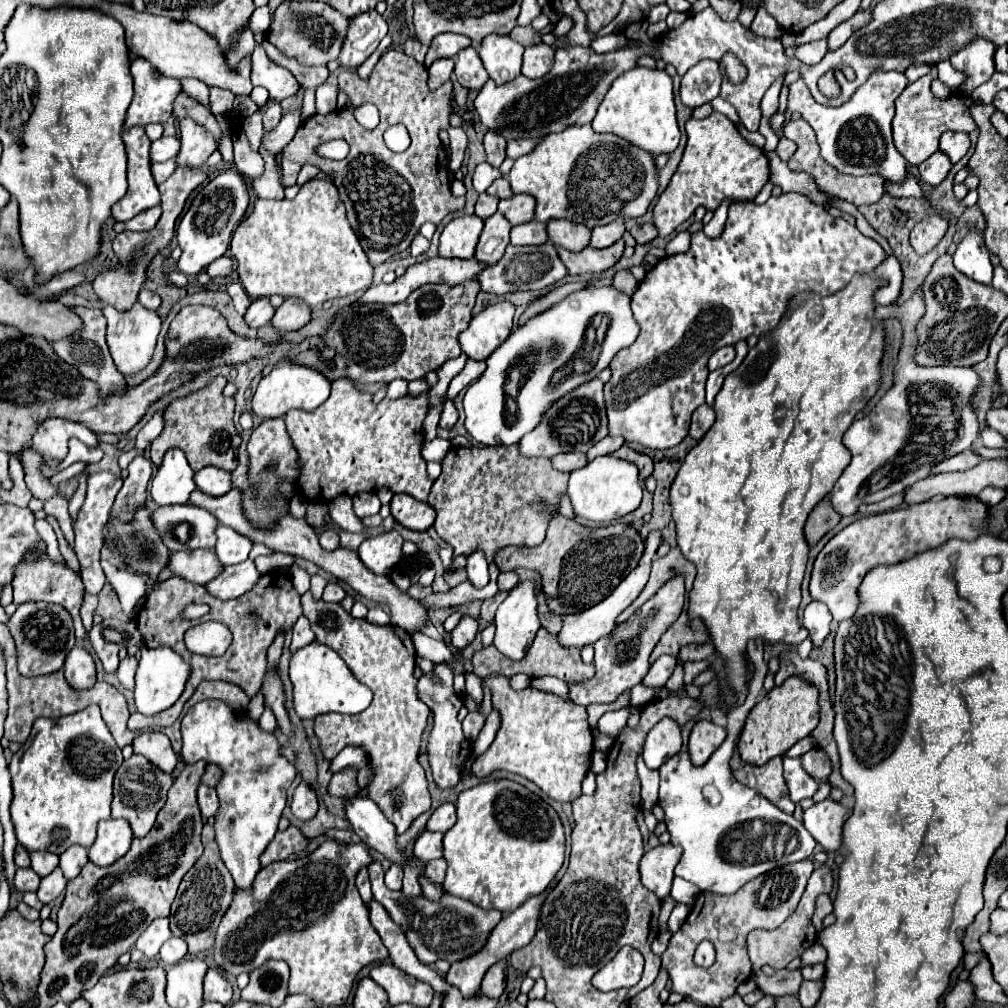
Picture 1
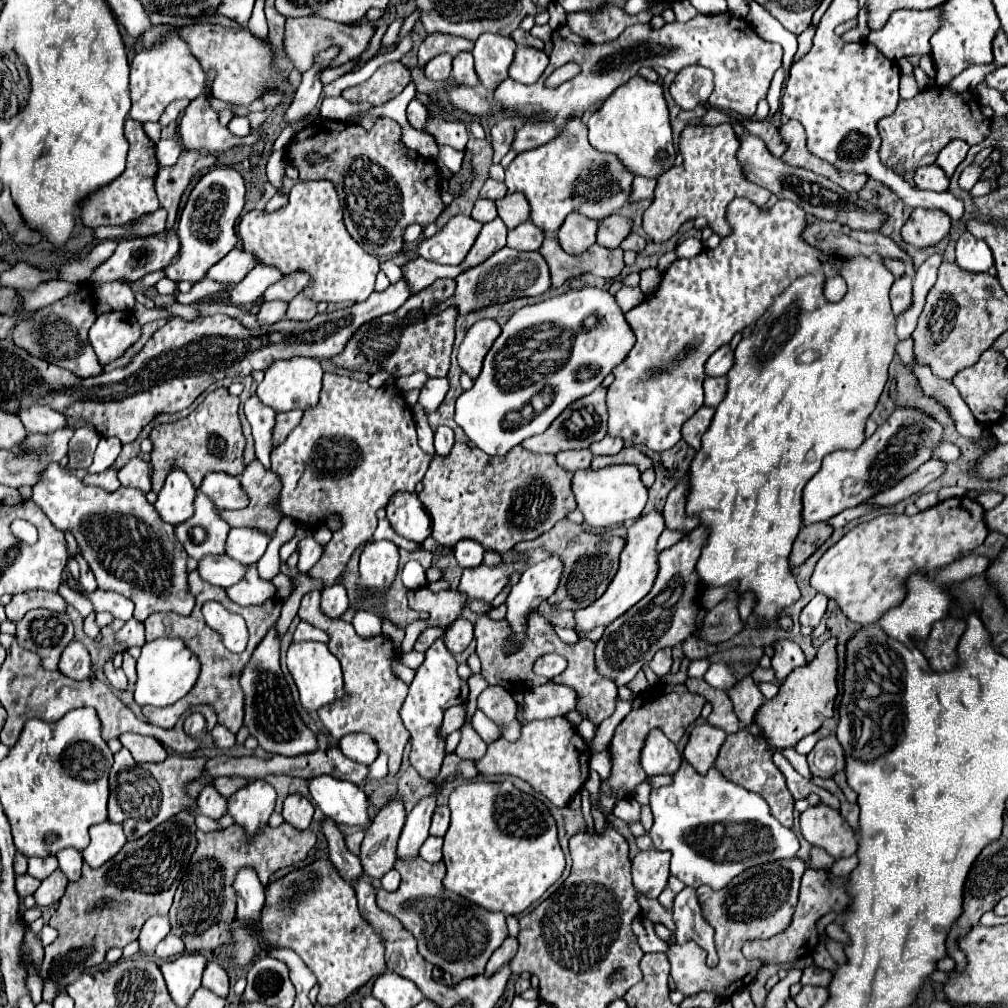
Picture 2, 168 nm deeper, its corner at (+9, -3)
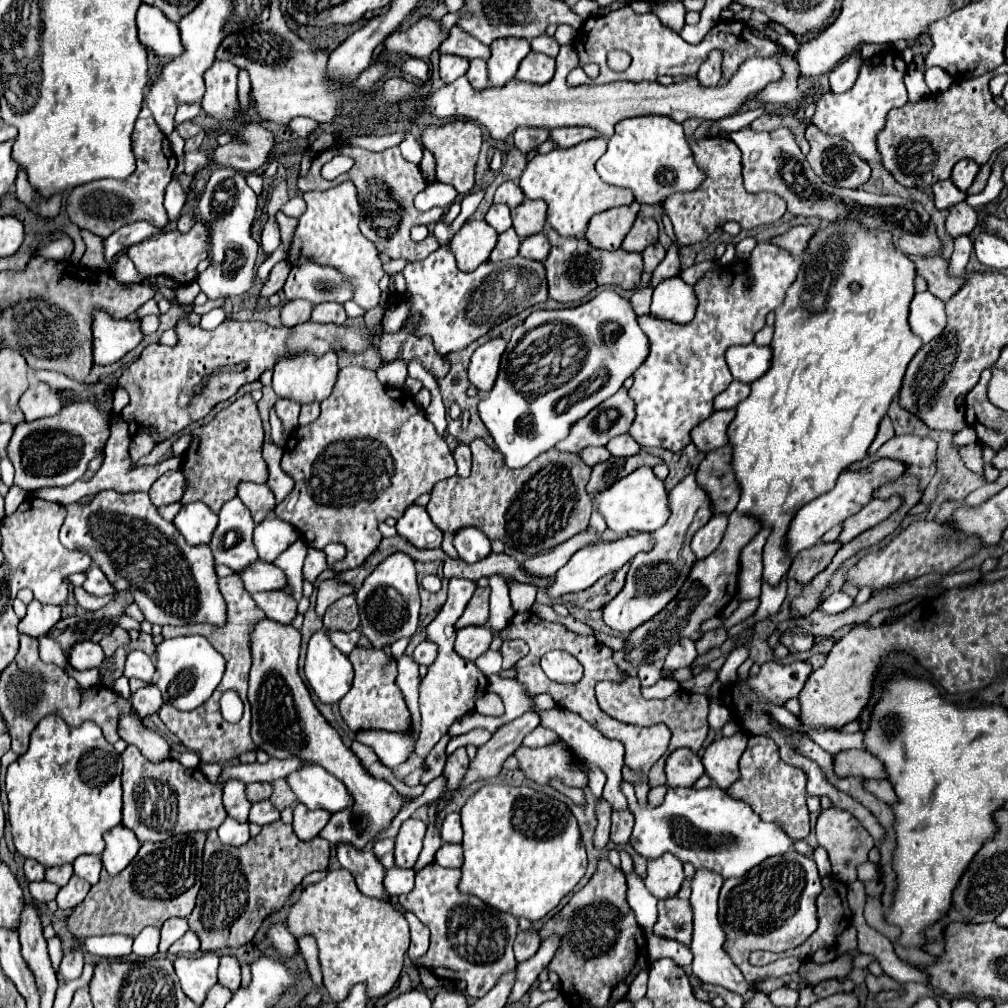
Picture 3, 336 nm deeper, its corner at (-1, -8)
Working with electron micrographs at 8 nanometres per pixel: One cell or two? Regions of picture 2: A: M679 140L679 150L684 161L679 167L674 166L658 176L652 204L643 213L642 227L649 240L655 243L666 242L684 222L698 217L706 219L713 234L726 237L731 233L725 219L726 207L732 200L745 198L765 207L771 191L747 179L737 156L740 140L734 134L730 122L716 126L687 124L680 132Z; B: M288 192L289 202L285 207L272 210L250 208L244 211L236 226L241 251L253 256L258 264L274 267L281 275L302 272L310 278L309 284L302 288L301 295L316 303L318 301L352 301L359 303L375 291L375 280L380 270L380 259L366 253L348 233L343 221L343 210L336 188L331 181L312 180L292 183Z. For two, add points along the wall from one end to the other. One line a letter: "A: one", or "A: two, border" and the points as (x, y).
A: one
B: one

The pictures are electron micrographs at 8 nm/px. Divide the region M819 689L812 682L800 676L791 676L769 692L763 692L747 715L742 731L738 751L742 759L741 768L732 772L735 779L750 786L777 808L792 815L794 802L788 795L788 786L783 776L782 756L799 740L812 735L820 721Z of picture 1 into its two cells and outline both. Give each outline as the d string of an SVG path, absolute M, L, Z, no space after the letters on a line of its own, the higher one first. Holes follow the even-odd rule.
M791 676L769 692L763 692L747 715L738 751L743 763L761 766L775 756L786 755L799 740L812 735L820 721L819 689L800 676Z
M775 756L761 766L748 763L742 765L741 768L732 772L738 782L753 788L786 814L792 815L795 812L796 804L791 801L788 795L781 756Z

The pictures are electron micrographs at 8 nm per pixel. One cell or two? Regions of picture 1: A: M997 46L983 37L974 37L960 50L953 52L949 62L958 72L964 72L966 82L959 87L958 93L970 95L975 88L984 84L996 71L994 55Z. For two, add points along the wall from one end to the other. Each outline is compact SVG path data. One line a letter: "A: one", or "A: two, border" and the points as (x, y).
A: one

